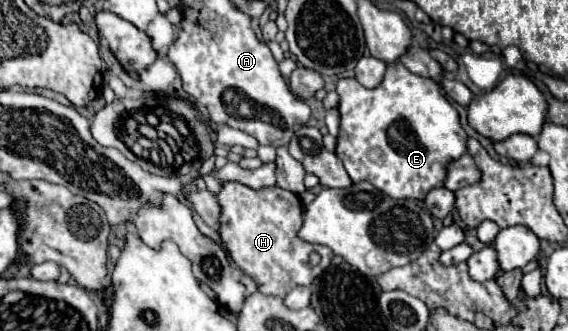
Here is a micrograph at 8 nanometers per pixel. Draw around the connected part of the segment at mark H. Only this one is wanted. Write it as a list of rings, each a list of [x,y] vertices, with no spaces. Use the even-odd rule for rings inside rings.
[[[225,183],[217,199],[221,203],[221,229],[219,229],[221,239],[227,245],[235,267],[247,273],[249,277],[253,277],[261,285],[263,293],[285,297],[297,285],[305,285],[305,287],[311,285],[313,279],[319,277],[331,265],[331,259],[335,257],[335,253],[329,247],[311,245],[297,235],[303,223],[303,205],[297,195],[291,195],[291,191],[283,191],[281,187],[267,187],[261,191],[253,191],[241,183]]]

